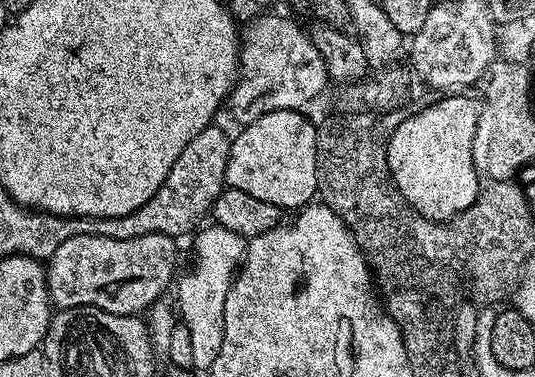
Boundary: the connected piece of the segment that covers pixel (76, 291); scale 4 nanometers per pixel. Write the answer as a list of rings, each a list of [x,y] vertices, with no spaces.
[[[161,233],[134,239],[74,235],[46,262],[48,300],[57,310],[94,307],[127,317],[143,314],[143,309],[150,308],[167,291],[168,284],[170,289],[177,276],[176,245],[177,238]]]

